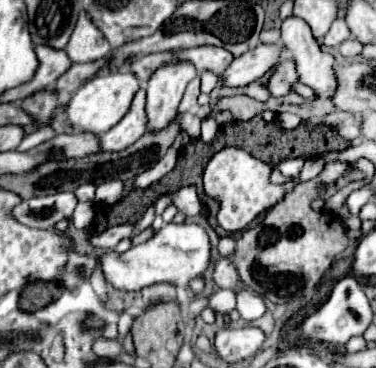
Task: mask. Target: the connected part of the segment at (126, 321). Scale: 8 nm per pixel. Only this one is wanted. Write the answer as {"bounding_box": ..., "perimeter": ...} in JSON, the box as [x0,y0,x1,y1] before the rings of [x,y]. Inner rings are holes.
{"bounding_box":[118,311,134,341],"perimeter":[[[124,311],[124,313],[120,315],[120,319],[118,319],[118,331],[120,331],[118,339],[120,339],[120,341],[124,341],[126,333],[130,331],[130,327],[132,327],[132,319],[134,319],[134,315],[132,315],[130,311]]]}

